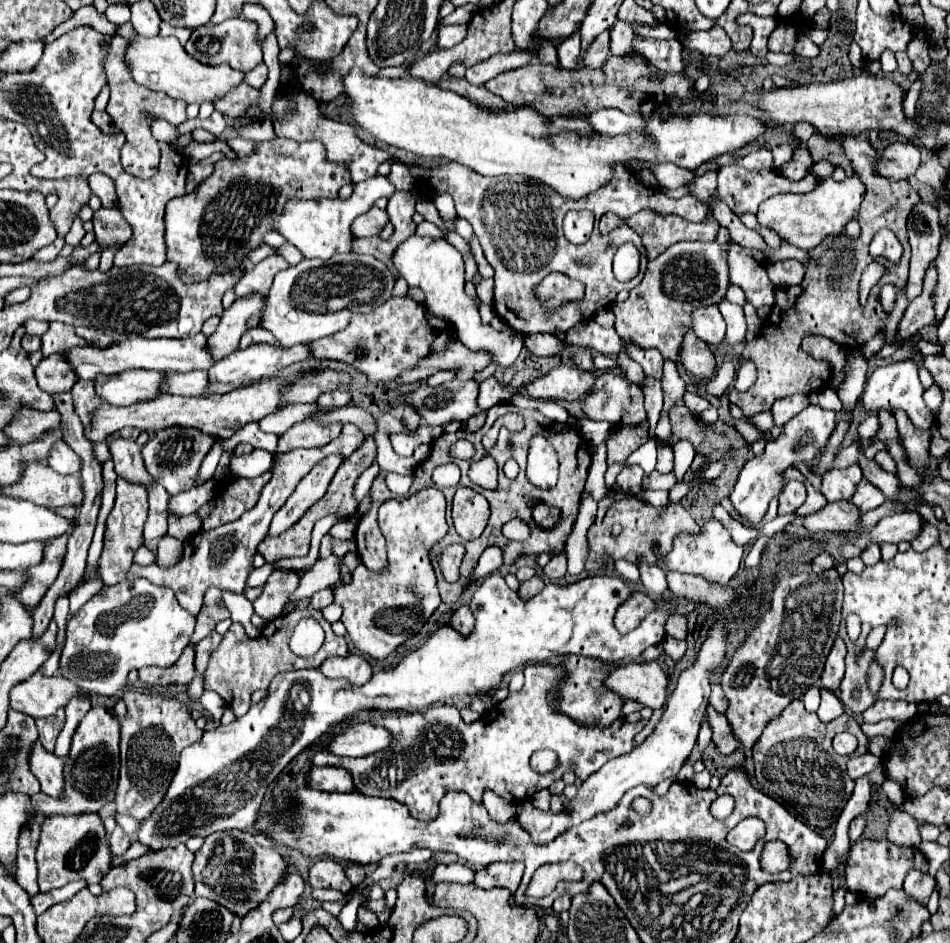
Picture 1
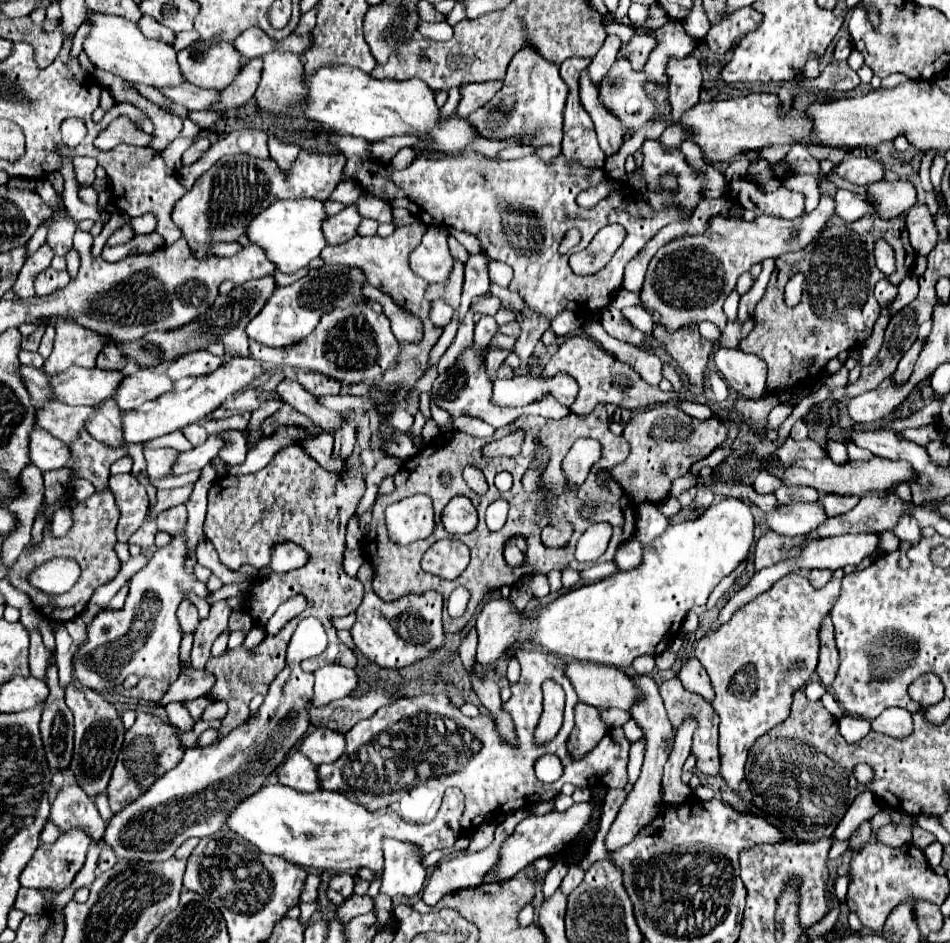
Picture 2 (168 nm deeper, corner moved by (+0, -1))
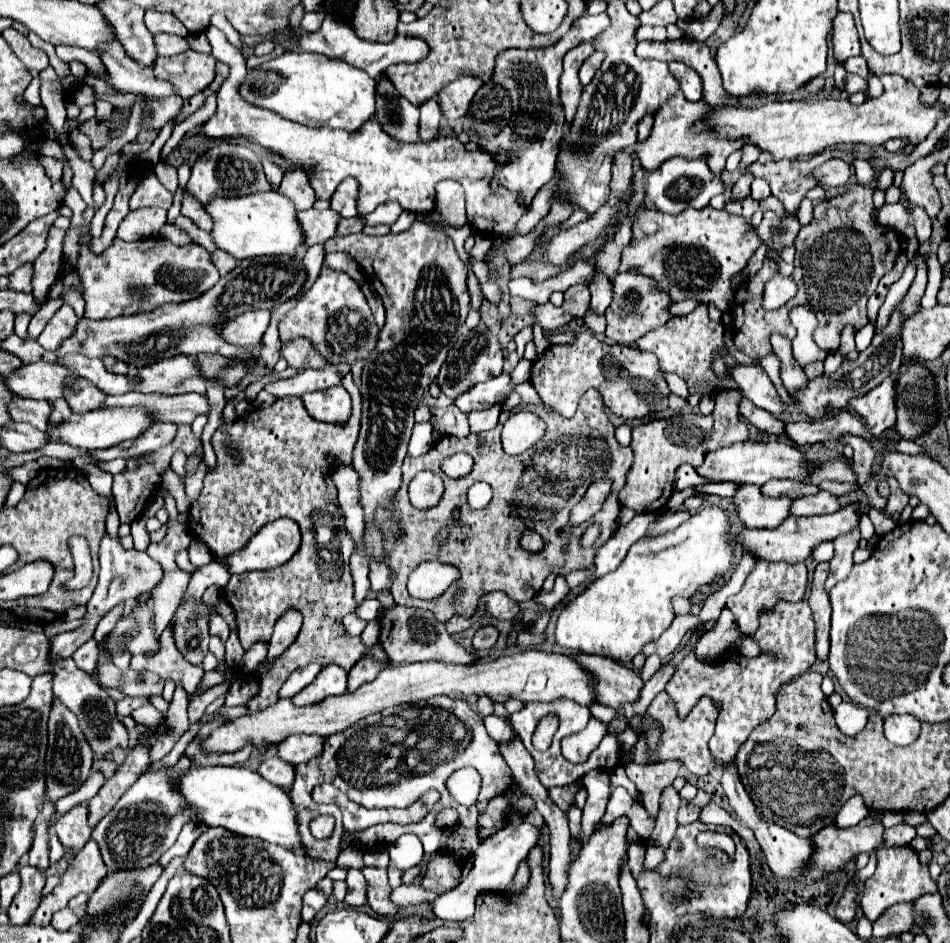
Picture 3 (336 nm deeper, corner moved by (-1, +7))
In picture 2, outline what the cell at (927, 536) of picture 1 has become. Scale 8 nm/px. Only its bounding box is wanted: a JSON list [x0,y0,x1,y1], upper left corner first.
[892,514,922,544]

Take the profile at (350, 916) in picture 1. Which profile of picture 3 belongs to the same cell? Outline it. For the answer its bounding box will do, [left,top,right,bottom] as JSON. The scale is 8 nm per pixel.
[387,834,423,870]

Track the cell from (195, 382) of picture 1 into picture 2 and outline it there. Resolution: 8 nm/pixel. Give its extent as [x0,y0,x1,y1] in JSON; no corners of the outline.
[114,368,172,410]

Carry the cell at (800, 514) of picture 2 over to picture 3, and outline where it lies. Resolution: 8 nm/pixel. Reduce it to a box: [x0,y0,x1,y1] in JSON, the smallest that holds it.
[735,484,793,528]

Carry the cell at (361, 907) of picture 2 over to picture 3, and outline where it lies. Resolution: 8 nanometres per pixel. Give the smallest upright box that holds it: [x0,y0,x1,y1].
[390,884,438,905]

